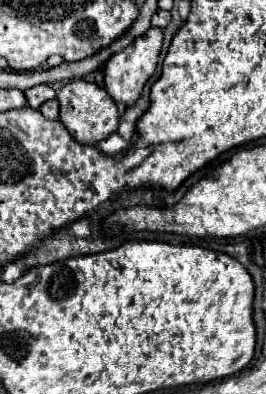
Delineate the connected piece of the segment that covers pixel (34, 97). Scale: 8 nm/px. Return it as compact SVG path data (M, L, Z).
M42 83L42 85L36 85L36 87L30 87L28 91L24 91L26 93L26 99L28 99L28 105L32 107L32 109L38 109L44 101L48 101L48 99L56 99L56 91L50 87L50 85L46 85L46 83Z

